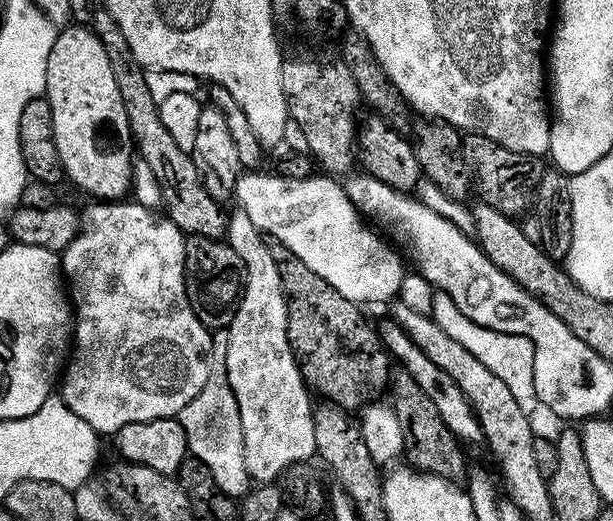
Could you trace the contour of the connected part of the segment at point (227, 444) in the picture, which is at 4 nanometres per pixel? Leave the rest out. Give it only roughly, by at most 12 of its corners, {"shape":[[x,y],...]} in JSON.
{"shape":[[213,334],[207,384],[179,421],[223,493],[249,493],[239,404]]}

